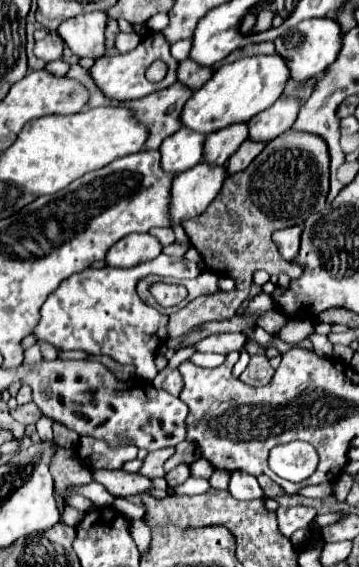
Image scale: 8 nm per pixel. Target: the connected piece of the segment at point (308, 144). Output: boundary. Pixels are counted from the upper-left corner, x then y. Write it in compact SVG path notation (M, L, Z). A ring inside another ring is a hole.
M288 130L288 132L280 134L278 138L274 138L254 158L254 162L250 162L250 166L244 172L236 172L236 174L228 176L224 186L222 186L220 196L214 198L214 202L206 208L204 214L182 222L182 228L184 228L186 236L190 238L192 246L200 252L206 266L210 270L214 270L214 272L230 276L236 282L236 292L220 292L216 296L216 300L192 300L182 310L170 314L168 316L168 340L184 336L190 328L194 328L194 326L198 326L202 322L232 318L238 312L240 302L246 300L246 294L250 292L252 276L258 270L266 270L270 276L288 274L290 280L298 280L302 276L302 268L298 268L298 264L290 264L290 262L286 262L282 258L276 244L272 241L272 232L280 230L280 228L290 228L290 226L304 224L304 220L308 218L308 208L310 208L310 214L324 210L324 206L326 206L326 196L322 196L324 194L322 192L324 164L326 164L326 194L328 194L328 190L330 190L330 154L328 154L326 142L320 136L314 136L310 132Z

